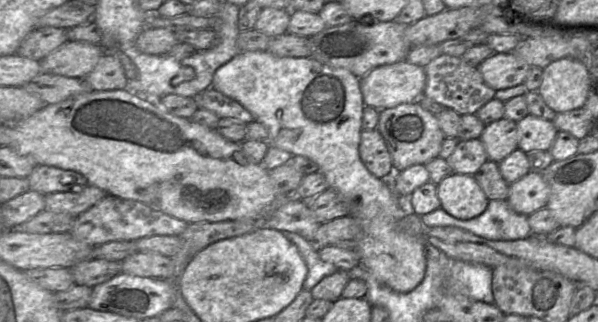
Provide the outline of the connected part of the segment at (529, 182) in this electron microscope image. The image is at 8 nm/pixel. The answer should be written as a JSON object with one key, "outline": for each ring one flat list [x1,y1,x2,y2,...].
{"outline":[[529,171,510,184,507,201,519,214,528,216,546,207,548,200,549,186,541,172]]}

